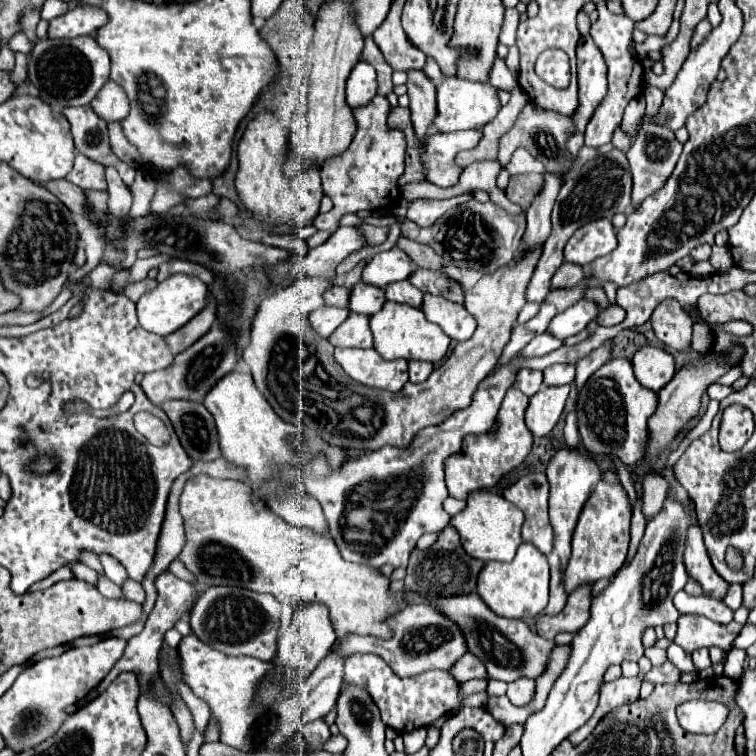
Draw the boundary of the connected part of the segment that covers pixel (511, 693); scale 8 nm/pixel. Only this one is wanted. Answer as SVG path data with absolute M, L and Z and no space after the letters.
M518 678L514 680L512 684L508 684L510 690L508 690L508 698L512 704L516 706L526 706L534 700L534 694L536 694L536 680L532 678Z

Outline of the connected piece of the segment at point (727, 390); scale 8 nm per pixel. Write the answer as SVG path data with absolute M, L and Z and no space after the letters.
M712 384L708 388L708 396L714 398L714 400L724 400L726 396L730 396L734 392L732 386L724 386L724 384Z

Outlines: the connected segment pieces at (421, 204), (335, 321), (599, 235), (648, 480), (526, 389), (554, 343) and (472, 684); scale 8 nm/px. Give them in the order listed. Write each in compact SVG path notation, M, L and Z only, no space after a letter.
M462 194L462 196L456 196L456 198L450 198L450 200L430 200L430 198L424 198L424 200L412 200L408 204L408 212L406 212L406 218L420 224L420 226L430 226L436 222L436 218L440 218L446 210L458 206L458 204L464 204L472 198L472 194Z
M324 304L322 308L314 310L310 314L310 324L312 328L320 334L320 336L330 336L346 318L348 318L350 310L348 308L336 308L336 306L328 306Z
M594 220L578 228L564 248L564 260L586 266L600 256L610 254L616 248L616 232L610 220Z
M657 470L654 474L646 476L643 480L643 514L646 523L654 518L661 510L663 501L669 488L662 470Z
M522 368L516 378L514 378L514 388L518 388L520 392L524 392L528 398L534 396L540 388L542 388L542 372L540 370L530 370L530 368Z
M540 334L540 336L536 336L536 338L532 338L532 342L530 344L526 344L520 352L518 352L518 356L522 358L522 360L528 360L528 358L540 358L540 356L546 356L548 352L552 352L552 350L556 350L556 348L560 348L562 346L562 340L556 340L556 338L552 338L550 334Z
M468 680L468 682L460 684L460 698L466 698L466 696L470 696L474 692L484 690L486 684L488 684L488 680Z

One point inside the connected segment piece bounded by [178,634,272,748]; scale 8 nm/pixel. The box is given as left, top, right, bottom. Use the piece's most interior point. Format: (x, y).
(210, 674)

